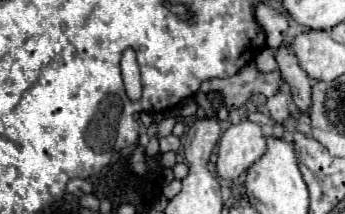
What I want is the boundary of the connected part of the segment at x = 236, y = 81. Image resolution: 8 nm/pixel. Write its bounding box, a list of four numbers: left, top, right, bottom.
[200,62,282,112]

